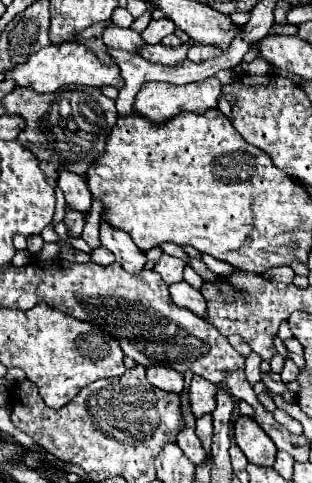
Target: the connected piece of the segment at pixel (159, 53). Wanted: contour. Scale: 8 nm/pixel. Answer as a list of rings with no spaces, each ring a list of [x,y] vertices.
[[[182,42],[180,46],[176,48],[170,48],[170,46],[164,46],[164,44],[144,44],[138,52],[142,58],[146,58],[148,62],[154,62],[154,64],[162,64],[162,66],[174,66],[176,62],[182,62],[190,50],[194,42]]]

